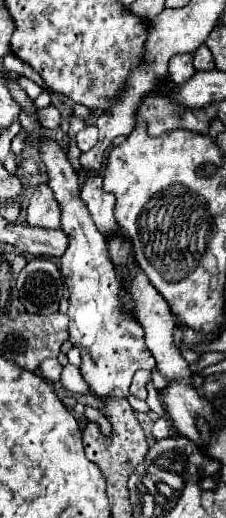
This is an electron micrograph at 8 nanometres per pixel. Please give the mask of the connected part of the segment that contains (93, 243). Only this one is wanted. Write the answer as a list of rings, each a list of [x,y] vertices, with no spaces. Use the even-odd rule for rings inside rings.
[[[39,121],[35,137],[41,141],[41,161],[47,167],[49,187],[61,205],[61,229],[69,235],[69,249],[61,257],[61,273],[69,289],[69,341],[81,349],[81,375],[93,397],[127,397],[133,373],[139,369],[151,371],[157,363],[145,345],[141,325],[119,311],[121,281],[111,263],[105,237],[101,237],[79,199],[79,177],[75,169],[57,141],[47,137]]]

